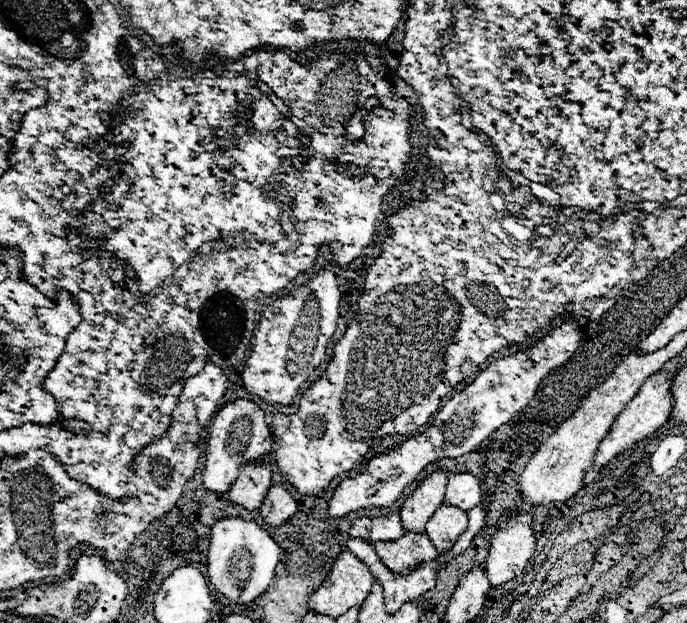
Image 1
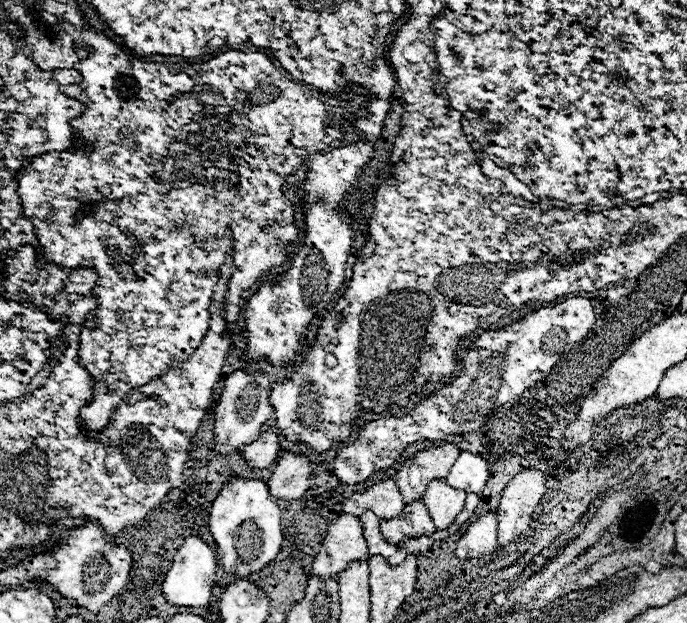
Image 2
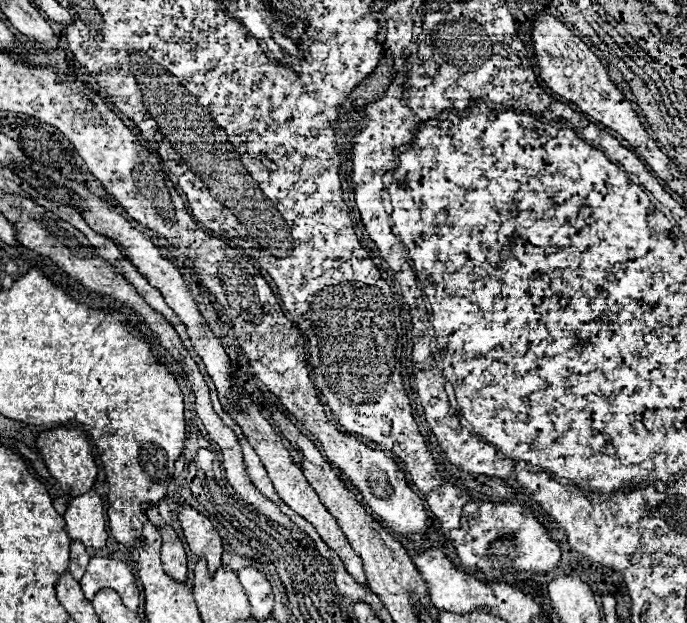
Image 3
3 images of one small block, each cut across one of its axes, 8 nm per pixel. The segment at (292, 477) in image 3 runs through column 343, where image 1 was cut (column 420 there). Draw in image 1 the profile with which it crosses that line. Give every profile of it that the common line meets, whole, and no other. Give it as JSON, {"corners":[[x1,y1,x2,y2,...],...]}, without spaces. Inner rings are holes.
{"corners":[[406,532,398,540,378,542,374,544,374,550,380,556,380,560,394,572,402,572,414,568,418,562,430,562,436,558,436,548,424,532]]}

